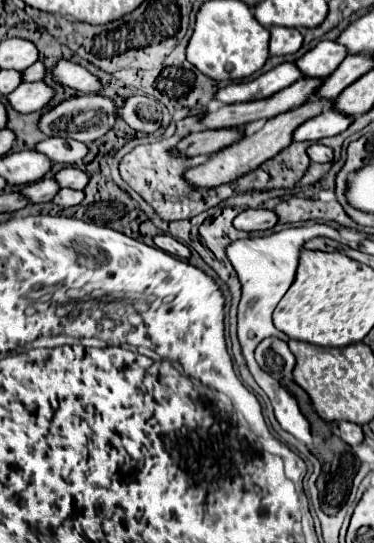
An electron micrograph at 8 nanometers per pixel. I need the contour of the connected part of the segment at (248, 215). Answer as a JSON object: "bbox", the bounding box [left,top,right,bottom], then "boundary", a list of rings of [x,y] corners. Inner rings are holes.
{"bbox":[233,208,277,232],"boundary":[[[257,208],[257,210],[243,210],[235,220],[233,226],[237,230],[253,232],[253,230],[267,230],[277,224],[277,214],[273,210]]]}

